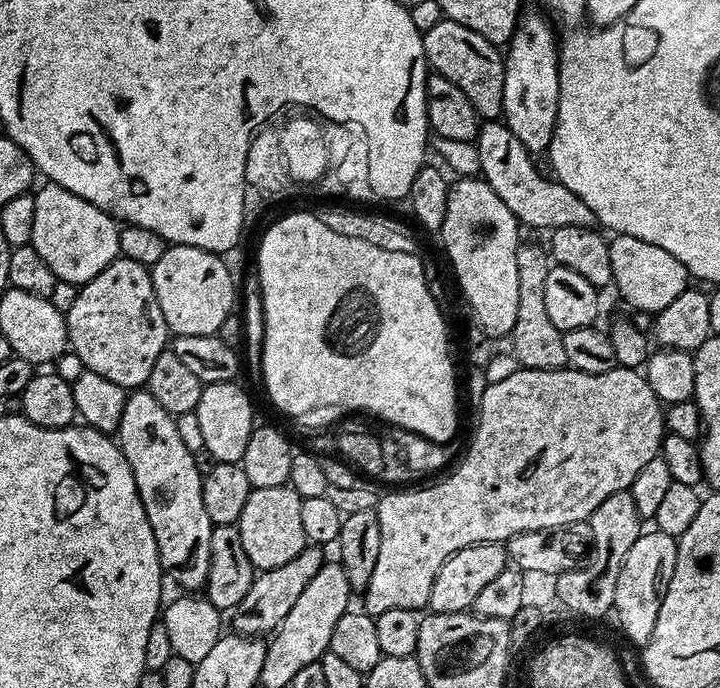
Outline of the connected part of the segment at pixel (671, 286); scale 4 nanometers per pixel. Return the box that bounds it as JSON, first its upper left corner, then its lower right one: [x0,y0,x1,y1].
[608,234,690,314]

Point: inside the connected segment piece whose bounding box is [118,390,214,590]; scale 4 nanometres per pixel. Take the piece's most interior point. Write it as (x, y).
(169, 482)

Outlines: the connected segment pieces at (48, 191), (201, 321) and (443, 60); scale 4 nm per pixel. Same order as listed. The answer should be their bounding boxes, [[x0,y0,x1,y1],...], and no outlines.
[[31,182,120,286],[151,244,236,337],[422,18,504,121]]

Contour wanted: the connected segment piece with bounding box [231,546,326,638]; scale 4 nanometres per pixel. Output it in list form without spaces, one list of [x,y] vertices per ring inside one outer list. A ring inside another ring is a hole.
[[[306,546],[298,554],[298,558],[290,558],[286,566],[274,566],[273,568],[263,569],[253,579],[250,590],[246,590],[246,598],[238,602],[238,606],[231,613],[233,633],[249,638],[264,638],[275,632],[276,627],[290,614],[294,607],[294,602],[302,595],[302,590],[306,590],[306,582],[318,574],[318,570],[326,562],[321,549],[316,546]]]

